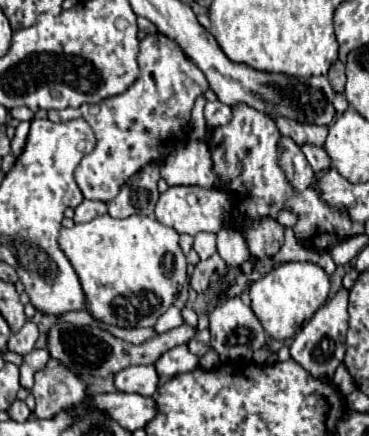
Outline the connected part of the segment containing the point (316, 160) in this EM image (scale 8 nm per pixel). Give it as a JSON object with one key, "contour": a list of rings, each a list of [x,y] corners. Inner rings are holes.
{"contour":[[[303,145],[303,147],[301,147],[301,151],[305,153],[305,157],[307,157],[307,161],[309,161],[309,165],[313,167],[313,171],[315,171],[315,173],[329,169],[331,159],[329,159],[329,155],[325,153],[325,149],[323,149],[323,147]]]}

